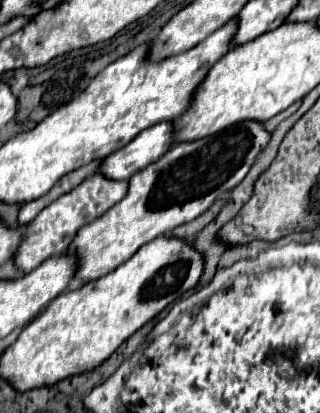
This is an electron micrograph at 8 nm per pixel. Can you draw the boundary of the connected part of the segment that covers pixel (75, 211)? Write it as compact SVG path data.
M98 173L84 179L84 183L80 183L76 189L72 189L70 193L62 195L60 199L56 199L54 203L44 207L38 213L38 217L30 223L30 227L26 227L26 237L22 241L22 247L18 247L18 251L16 251L16 265L24 273L28 273L28 271L36 269L40 263L44 263L46 259L64 253L70 247L70 243L74 241L78 229L92 223L96 217L106 213L120 199L124 199L126 191L128 191L128 181L108 179Z

